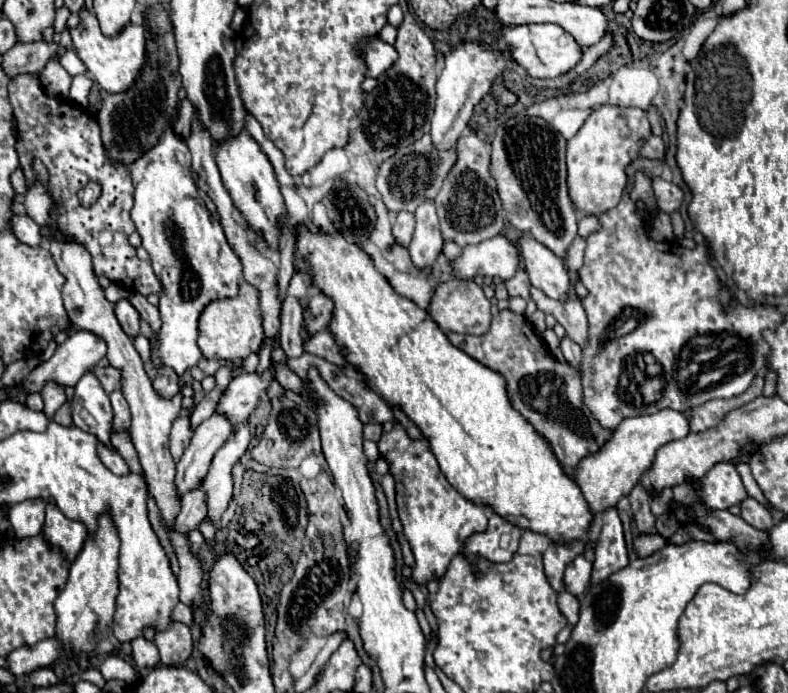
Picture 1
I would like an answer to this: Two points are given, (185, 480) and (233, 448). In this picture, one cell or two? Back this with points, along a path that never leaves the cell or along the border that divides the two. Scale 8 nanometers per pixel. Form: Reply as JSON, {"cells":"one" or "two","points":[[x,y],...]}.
{"cells":"two","points":[[202,487],[202,481],[209,473],[209,468],[215,454],[232,437],[235,429]]}

